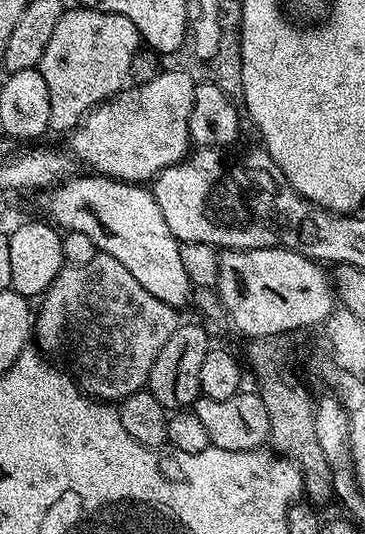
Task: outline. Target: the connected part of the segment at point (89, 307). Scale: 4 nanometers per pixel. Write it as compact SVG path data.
M101 252L82 266L65 264L40 303L34 313L34 341L40 352L65 353L72 360L76 384L89 397L109 403L125 401L147 386L158 351L182 323L173 306L150 295L118 259Z

